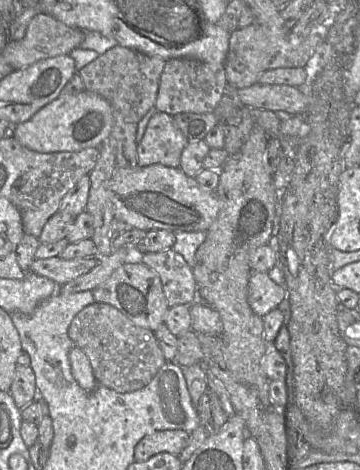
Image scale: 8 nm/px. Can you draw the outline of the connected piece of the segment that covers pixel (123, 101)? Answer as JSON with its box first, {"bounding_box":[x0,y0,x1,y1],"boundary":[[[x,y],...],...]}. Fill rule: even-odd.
{"bounding_box":[78,44,165,167],"boundary":[[[118,44],[78,71],[86,90],[102,96],[111,105],[113,125],[110,137],[115,141],[116,167],[137,166],[137,126],[155,105],[165,61]]]}

